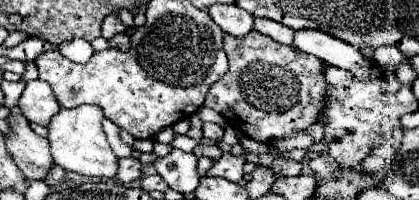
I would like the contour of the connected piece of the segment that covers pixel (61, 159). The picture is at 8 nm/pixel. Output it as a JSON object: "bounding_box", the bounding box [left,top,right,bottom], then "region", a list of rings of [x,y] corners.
{"bounding_box":[49,104,117,180],"region":[[[83,104],[71,110],[59,110],[59,114],[53,116],[49,130],[49,142],[51,142],[51,156],[55,164],[65,168],[67,172],[75,172],[87,178],[101,178],[111,180],[117,176],[117,156],[113,154],[105,130],[103,130],[103,110],[99,106]]]}

